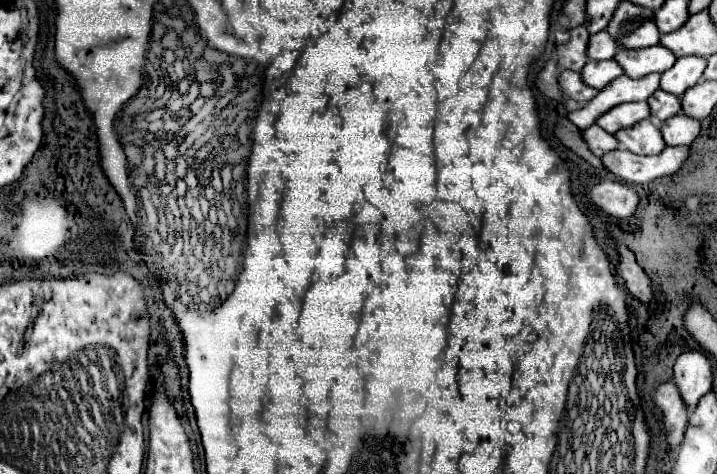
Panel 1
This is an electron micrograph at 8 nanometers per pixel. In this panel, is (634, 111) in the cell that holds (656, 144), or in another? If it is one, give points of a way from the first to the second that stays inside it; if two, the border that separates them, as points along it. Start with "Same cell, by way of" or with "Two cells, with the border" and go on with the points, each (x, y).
Two cells, with the border (615, 136), (616, 132), (619, 132), (624, 128), (631, 128), (632, 126), (634, 126), (634, 124), (639, 124), (642, 120), (652, 118)

